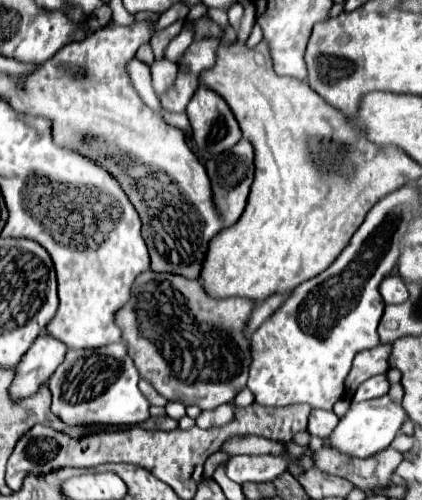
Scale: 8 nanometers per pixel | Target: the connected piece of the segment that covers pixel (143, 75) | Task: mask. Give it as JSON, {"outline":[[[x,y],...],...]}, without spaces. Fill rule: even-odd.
{"outline":[[[134,57],[134,59],[126,65],[126,73],[128,73],[134,89],[136,89],[138,95],[142,97],[142,101],[144,101],[150,109],[154,109],[156,113],[160,113],[162,107],[160,107],[160,101],[158,101],[158,97],[156,97],[156,93],[154,93],[154,87],[152,87],[150,65],[146,65],[144,61],[140,61],[140,59]]]}

